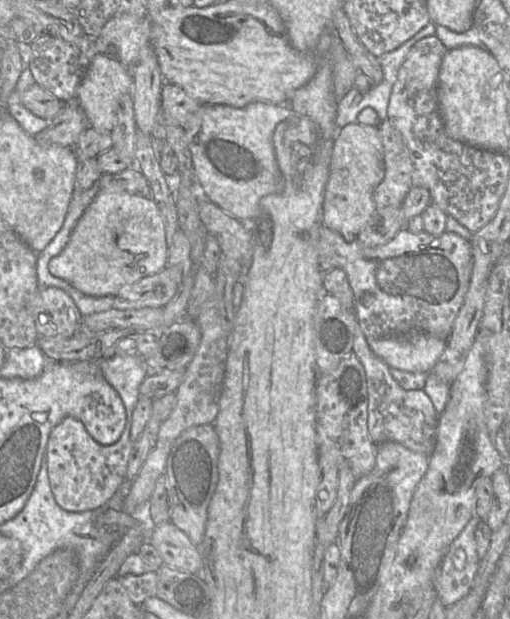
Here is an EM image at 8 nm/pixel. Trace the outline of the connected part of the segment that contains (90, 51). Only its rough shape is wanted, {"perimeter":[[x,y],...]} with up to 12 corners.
{"perimeter":[[42,34],[29,69],[64,102],[76,99],[94,39]]}

